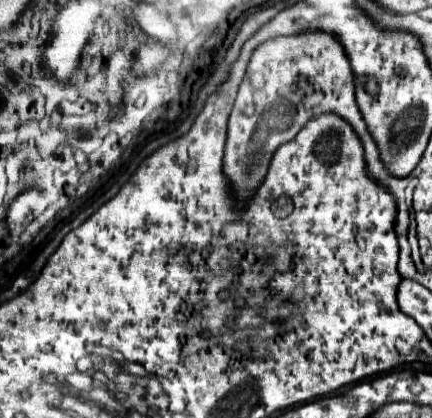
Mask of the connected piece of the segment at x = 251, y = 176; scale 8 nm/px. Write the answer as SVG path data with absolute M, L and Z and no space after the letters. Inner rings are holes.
M310 31L294 37L270 39L252 53L246 77L240 85L234 109L228 119L228 139L224 151L224 175L232 185L238 209L242 209L246 201L252 195L256 195L256 189L264 183L274 151L280 145L292 141L296 133L306 125L306 121L310 121L320 113L336 113L338 117L348 121L354 133L360 137L360 143L364 145L364 161L368 165L368 177L372 177L372 181L380 181L380 185L384 185L390 193L404 193L408 179L400 181L388 175L376 153L378 149L372 137L368 137L368 129L364 125L362 115L354 113L356 99L352 93L352 85L336 83L336 93L332 93L332 52L333 57L338 57L338 60L348 60L342 45L334 35ZM300 79L306 81L306 87L300 87ZM312 91L324 93L324 99L318 103L320 109L304 107L304 99ZM238 173L240 173L240 185L238 185Z

